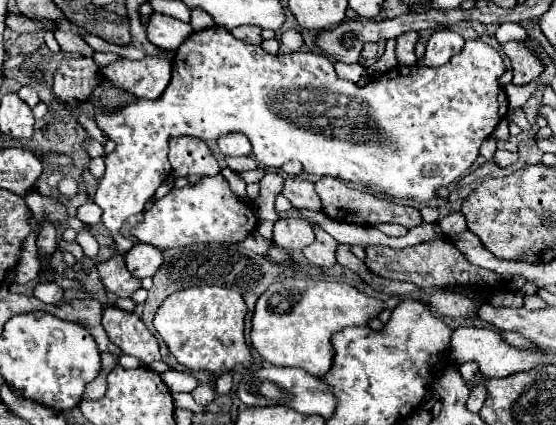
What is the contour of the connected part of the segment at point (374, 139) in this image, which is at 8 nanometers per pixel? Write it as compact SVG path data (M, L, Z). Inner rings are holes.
M211 26L199 32L193 32L191 38L187 38L187 42L183 42L183 46L179 46L179 54L175 54L173 60L173 76L169 86L165 88L165 92L159 96L159 100L145 100L145 98L133 98L129 104L117 108L117 110L103 110L95 106L95 100L89 100L87 106L93 106L93 120L95 124L103 130L103 134L107 134L109 140L115 142L115 150L105 158L105 174L99 182L97 194L95 194L95 204L103 210L103 224L107 226L107 230L115 236L117 242L117 250L131 250L133 242L125 236L121 236L121 226L123 222L133 216L139 214L143 210L143 204L155 194L155 190L161 186L161 182L166 180L171 173L171 165L168 160L168 142L173 136L195 136L201 140L217 140L227 132L241 132L249 138L251 146L253 146L253 156L257 162L269 166L269 168L281 168L285 162L297 160L303 164L303 172L311 174L311 176L333 176L339 178L343 182L349 184L357 184L357 186L367 186L379 194L387 194L391 198L405 198L405 200L433 200L437 198L437 190L443 186L449 186L455 178L459 178L463 174L463 170L469 170L471 164L477 160L479 156L479 148L481 144L493 134L495 126L501 122L501 118L507 114L509 106L507 106L507 96L505 90L497 84L497 78L505 72L505 64L503 58L499 56L497 50L493 50L491 46L483 44L481 40L467 40L463 52L455 54L445 66L439 68L425 68L425 66L395 66L391 68L387 74L379 76L377 80L367 82L365 86L357 86L355 82L349 80L341 80L335 76L333 70L333 62L327 56L315 54L315 52L289 52L289 54L277 54L271 56L267 52L261 50L261 46L253 46L247 44L243 40L237 40L235 36L231 36L229 30L223 30L221 26Z

